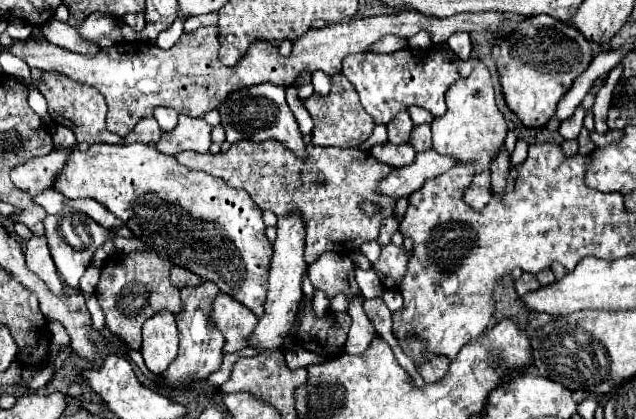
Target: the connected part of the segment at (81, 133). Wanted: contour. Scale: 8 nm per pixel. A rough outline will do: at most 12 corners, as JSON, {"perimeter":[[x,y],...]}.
{"perimeter":[[45,73],[39,87],[77,143],[123,143],[105,129],[105,99],[89,85]]}

